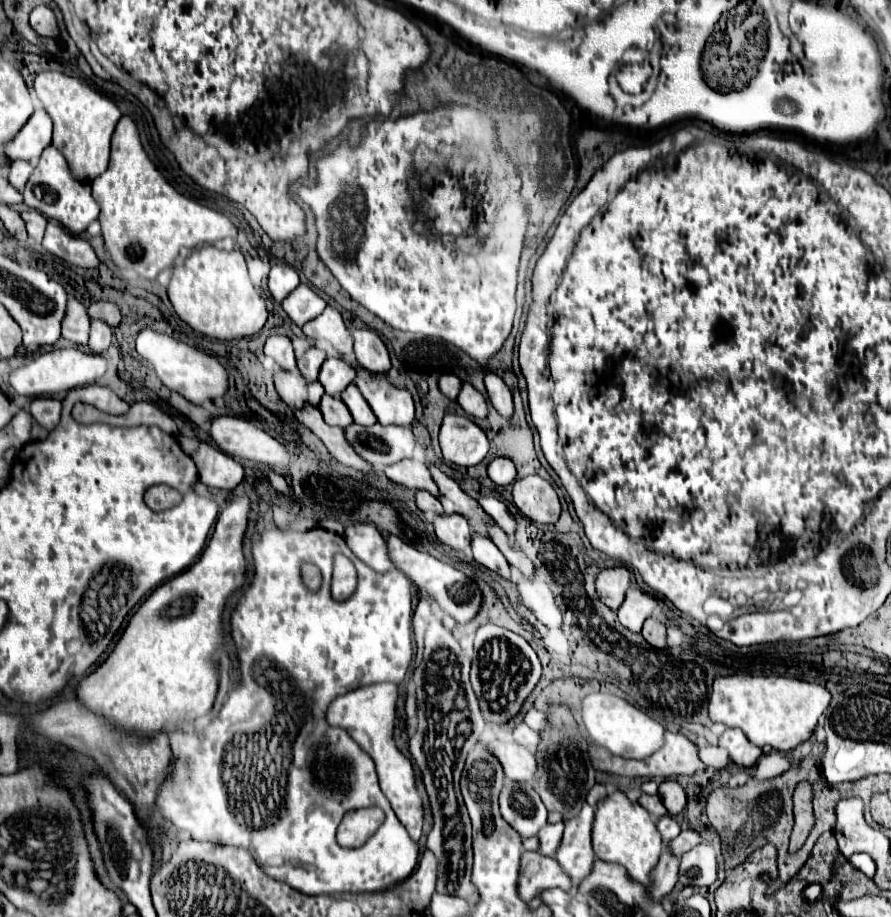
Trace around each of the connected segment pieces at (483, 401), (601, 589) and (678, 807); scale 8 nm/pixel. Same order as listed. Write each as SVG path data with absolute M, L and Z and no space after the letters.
M464 383L462 393L458 395L458 403L468 415L476 419L488 419L488 399L480 391L476 391L472 385Z
M626 567L606 569L596 577L596 591L600 601L614 611L622 605L628 589L630 589L630 571Z
M674 779L662 781L660 789L658 789L658 795L662 797L662 803L666 805L670 815L680 815L686 809L688 797L686 797L686 791L680 787L678 781L674 781Z

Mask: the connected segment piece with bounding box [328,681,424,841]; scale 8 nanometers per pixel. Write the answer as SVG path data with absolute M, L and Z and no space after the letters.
M386 681L386 683L372 683L366 687L358 687L342 697L338 697L328 711L328 723L344 727L350 737L372 757L376 763L380 787L388 801L392 803L392 809L400 823L410 833L412 841L418 841L422 835L424 825L424 803L416 789L416 777L412 761L402 755L394 743L394 721L396 721L396 703L398 703L398 683Z

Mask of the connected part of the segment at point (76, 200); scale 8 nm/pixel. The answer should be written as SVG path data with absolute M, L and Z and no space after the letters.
M46 147L44 153L40 155L40 161L36 165L36 169L32 171L26 189L24 189L24 203L36 211L40 211L46 217L52 217L56 221L60 221L66 229L70 229L70 233L82 233L86 231L86 227L98 219L100 207L94 201L92 193L90 193L90 183L78 181L72 177L68 163L64 159L64 155L54 147Z

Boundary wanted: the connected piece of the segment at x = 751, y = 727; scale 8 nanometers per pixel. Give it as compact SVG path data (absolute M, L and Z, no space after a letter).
M730 675L716 677L708 703L710 719L726 727L738 727L746 737L758 745L770 745L776 751L790 751L810 739L816 729L818 717L830 705L830 691L818 683L808 683L790 677L750 677Z

